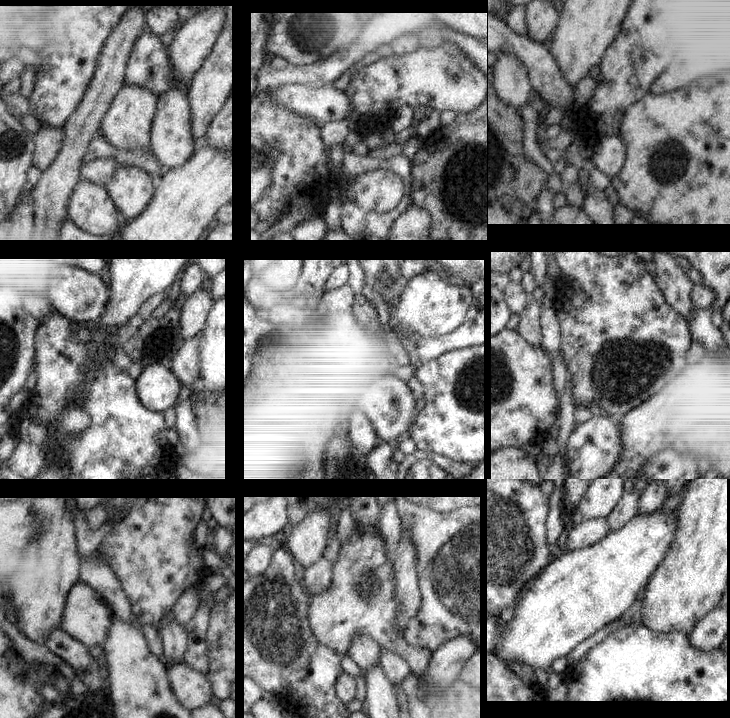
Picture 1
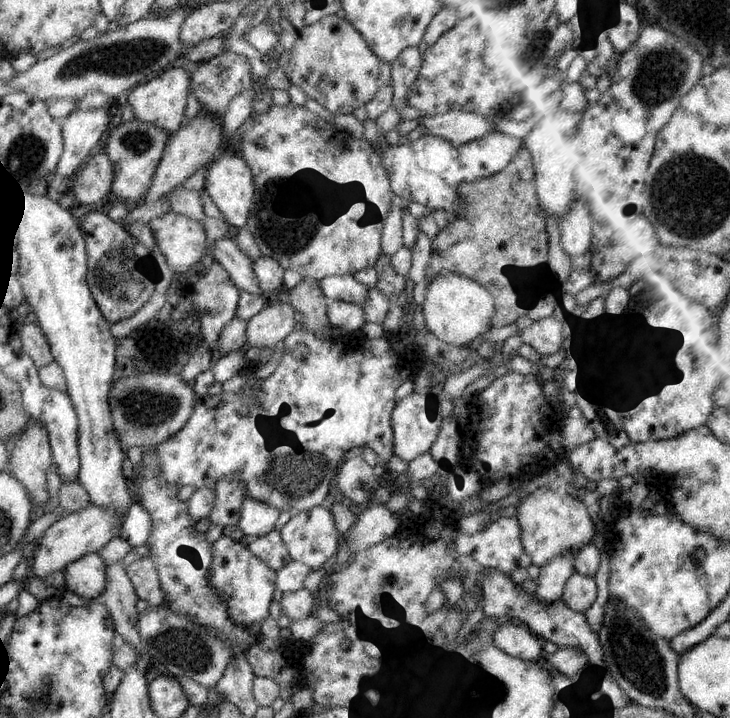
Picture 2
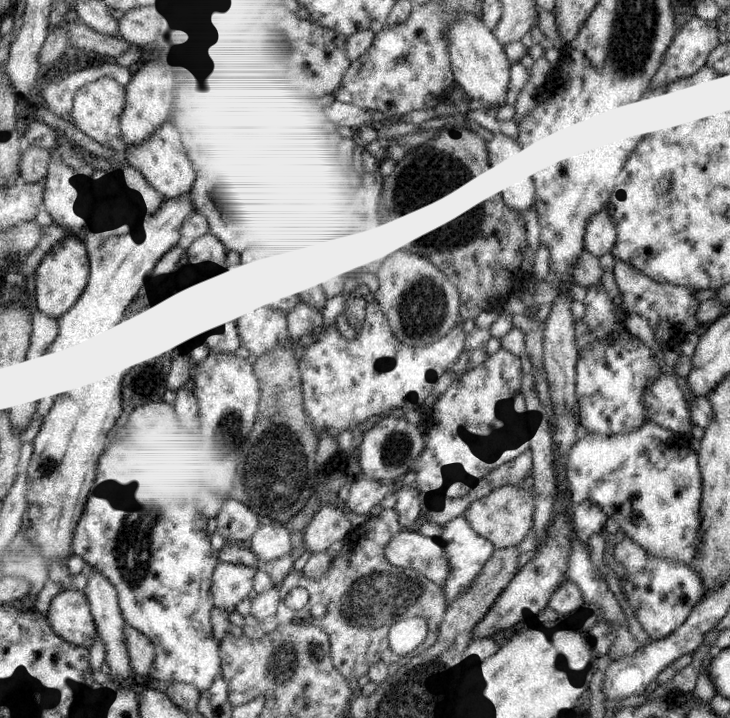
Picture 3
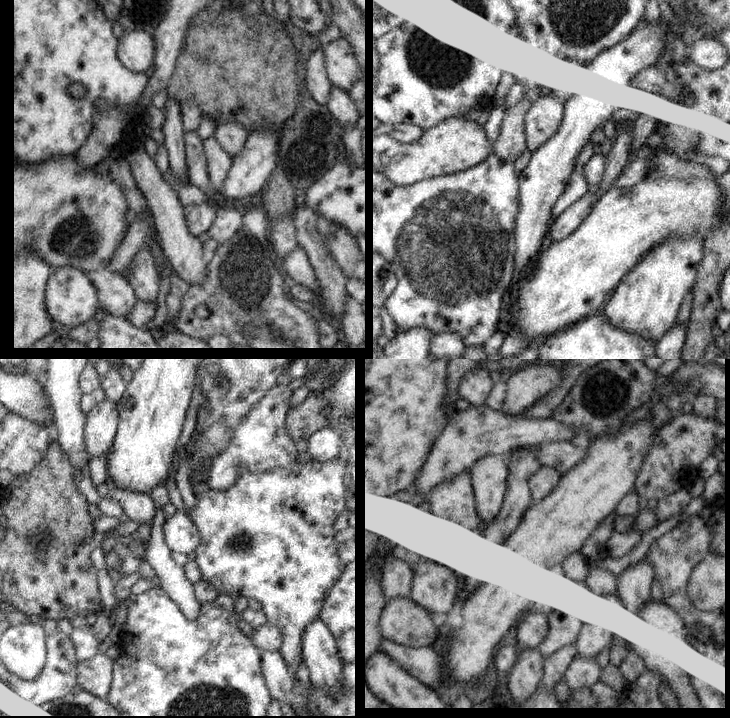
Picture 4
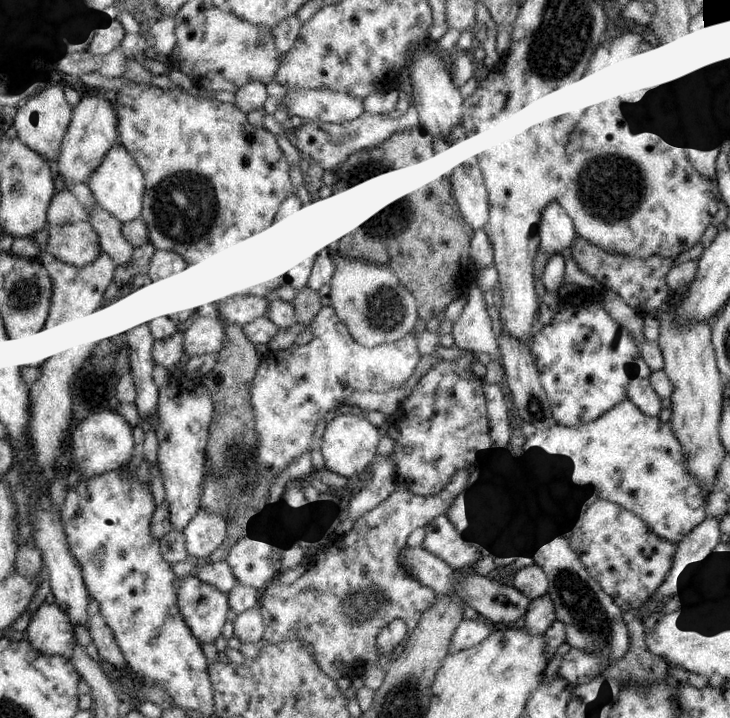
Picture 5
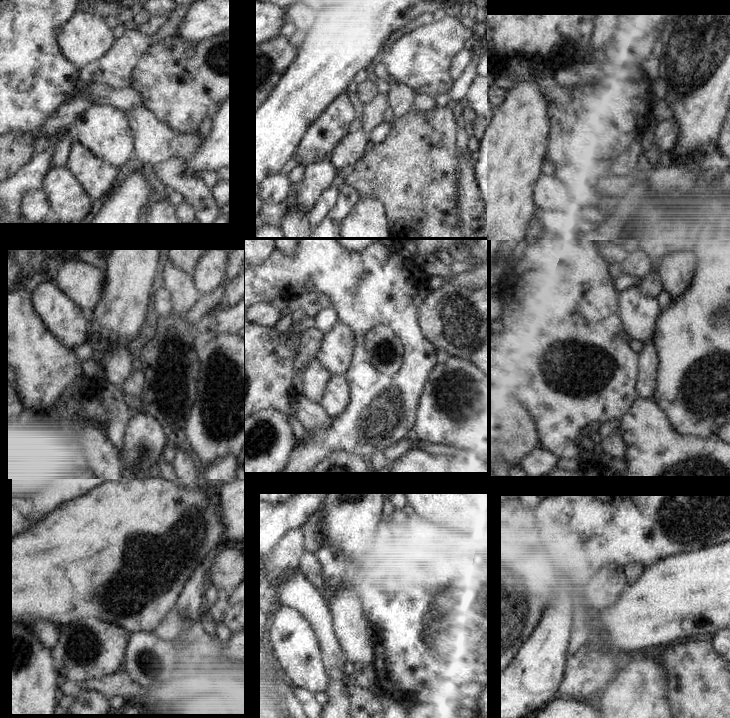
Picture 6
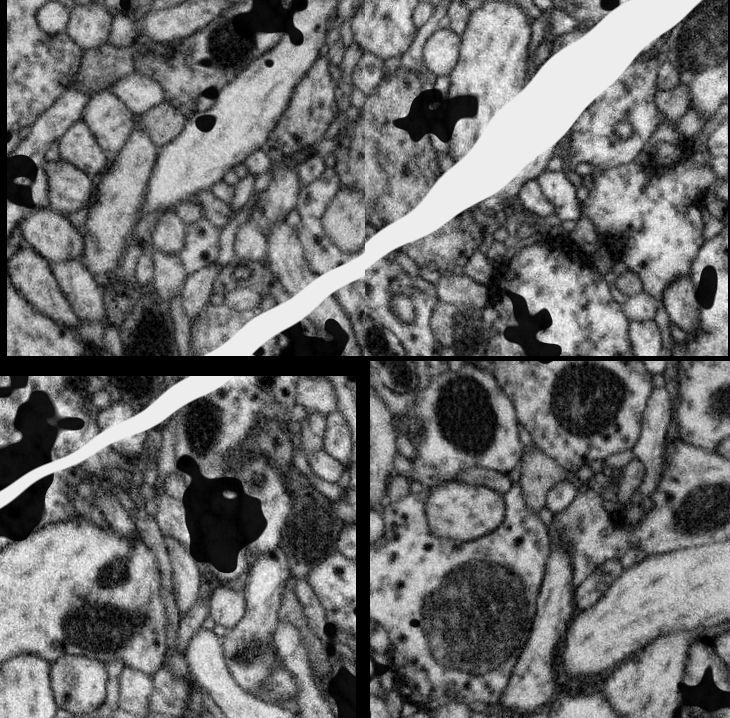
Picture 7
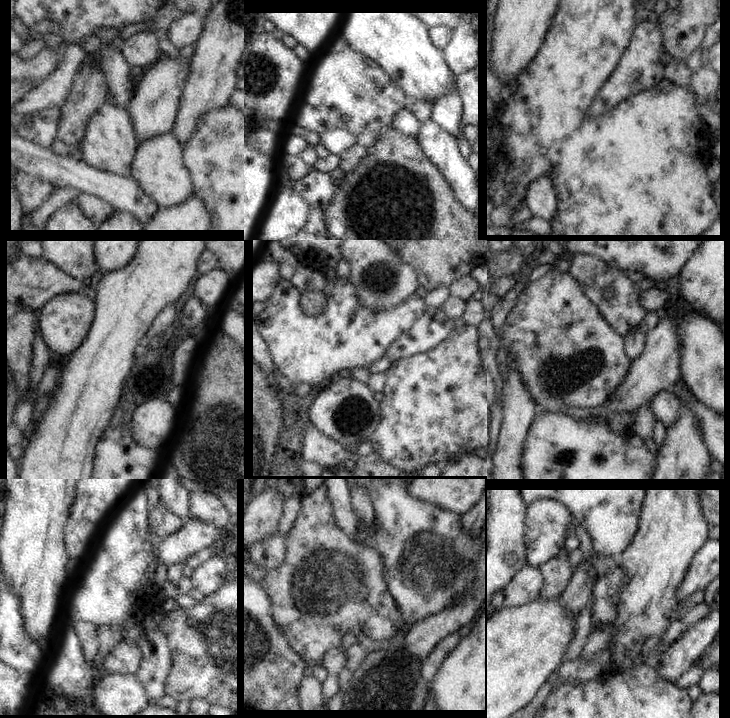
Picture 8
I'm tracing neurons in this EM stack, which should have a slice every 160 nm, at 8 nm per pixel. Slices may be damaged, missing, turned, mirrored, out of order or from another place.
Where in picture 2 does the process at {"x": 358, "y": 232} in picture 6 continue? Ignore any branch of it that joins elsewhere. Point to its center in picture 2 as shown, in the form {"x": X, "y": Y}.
{"x": 458, "y": 309}

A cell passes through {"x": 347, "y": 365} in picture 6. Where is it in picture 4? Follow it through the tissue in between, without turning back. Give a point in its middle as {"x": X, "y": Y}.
{"x": 645, "y": 693}

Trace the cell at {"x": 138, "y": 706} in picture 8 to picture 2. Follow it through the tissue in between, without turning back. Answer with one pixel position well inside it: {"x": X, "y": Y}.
{"x": 169, "y": 700}

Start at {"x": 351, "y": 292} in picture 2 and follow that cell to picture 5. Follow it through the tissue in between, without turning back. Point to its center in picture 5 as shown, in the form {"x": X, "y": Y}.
{"x": 242, "y": 311}

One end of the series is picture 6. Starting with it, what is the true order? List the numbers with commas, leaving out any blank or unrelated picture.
6, 7, 4, 1, 8, 3, 5, 2

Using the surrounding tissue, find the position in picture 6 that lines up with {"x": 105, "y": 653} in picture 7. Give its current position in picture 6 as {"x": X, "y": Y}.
{"x": 109, "y": 615}

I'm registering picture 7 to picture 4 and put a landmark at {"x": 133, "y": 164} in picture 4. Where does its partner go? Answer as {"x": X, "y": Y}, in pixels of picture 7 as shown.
{"x": 127, "y": 544}

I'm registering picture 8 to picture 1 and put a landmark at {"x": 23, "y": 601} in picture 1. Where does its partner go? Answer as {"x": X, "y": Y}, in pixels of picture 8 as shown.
{"x": 12, "y": 635}

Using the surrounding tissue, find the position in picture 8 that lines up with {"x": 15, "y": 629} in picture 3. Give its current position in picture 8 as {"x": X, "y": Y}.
{"x": 9, "y": 639}

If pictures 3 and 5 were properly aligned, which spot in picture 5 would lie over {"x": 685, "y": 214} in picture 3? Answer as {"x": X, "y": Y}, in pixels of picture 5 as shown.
{"x": 633, "y": 195}

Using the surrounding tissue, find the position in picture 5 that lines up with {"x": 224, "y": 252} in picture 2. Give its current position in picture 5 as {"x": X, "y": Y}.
{"x": 128, "y": 255}

